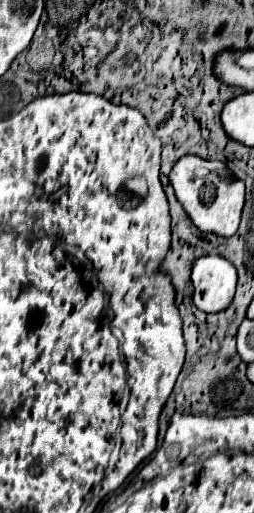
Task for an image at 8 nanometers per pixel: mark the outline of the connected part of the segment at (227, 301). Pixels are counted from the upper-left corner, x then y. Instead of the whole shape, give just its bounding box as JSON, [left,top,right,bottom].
[191,254,237,314]

